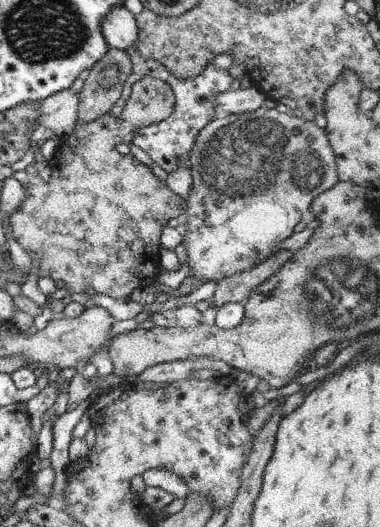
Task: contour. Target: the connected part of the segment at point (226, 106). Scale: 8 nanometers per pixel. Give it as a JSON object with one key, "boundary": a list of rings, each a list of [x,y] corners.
{"boundary":[[[255,86],[246,89],[227,90],[215,100],[218,115],[251,113],[262,106],[265,95]]]}

